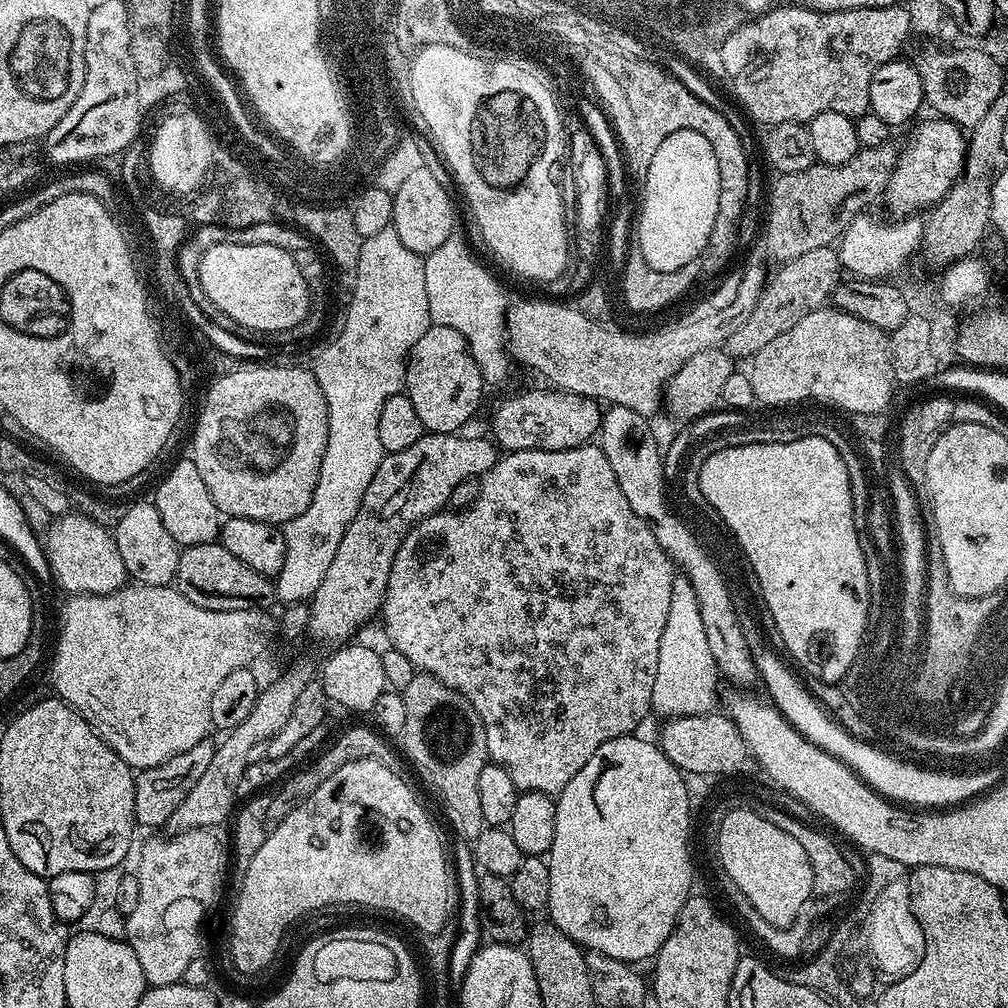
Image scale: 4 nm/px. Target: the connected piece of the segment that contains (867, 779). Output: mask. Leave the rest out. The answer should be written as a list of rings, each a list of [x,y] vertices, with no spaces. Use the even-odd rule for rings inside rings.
[[[747,614],[741,615],[740,624],[746,635],[751,657],[754,658],[757,677],[762,684],[764,682],[770,696],[768,698],[777,713],[812,745],[826,750],[832,757],[843,762],[847,768],[851,768],[865,784],[880,780],[880,784],[874,782],[872,789],[881,796],[904,806],[960,806],[1001,783],[1002,777],[996,768],[988,768],[985,772],[972,772],[969,776],[959,776],[956,772],[931,772],[928,768],[919,768],[916,764],[895,760],[890,753],[875,748],[875,743],[852,735],[843,725],[834,720],[817,697],[809,693],[807,685],[796,678],[781,658],[763,644],[757,628]],[[892,792],[908,792],[914,796],[903,796],[900,800],[900,794],[890,794]]]

